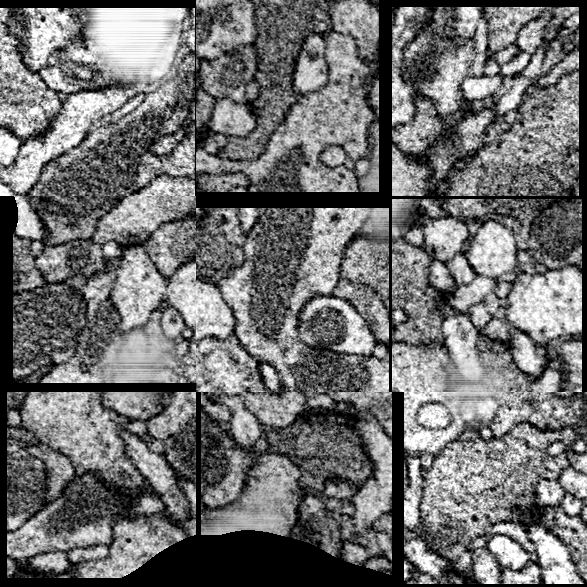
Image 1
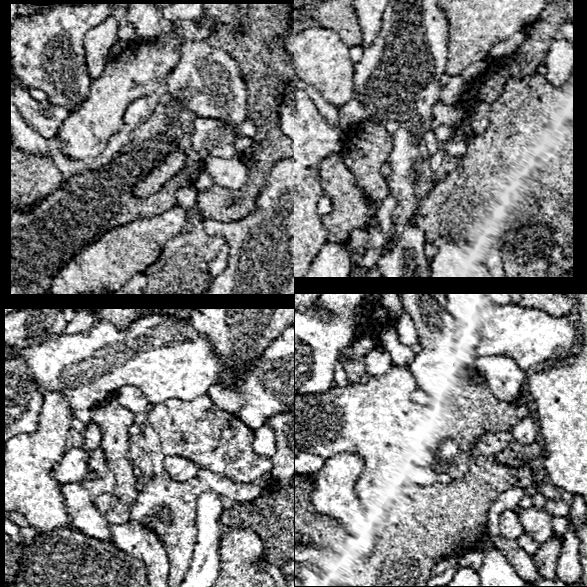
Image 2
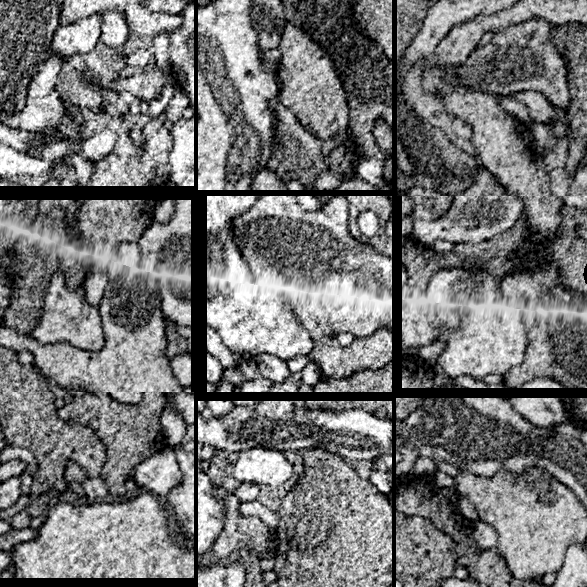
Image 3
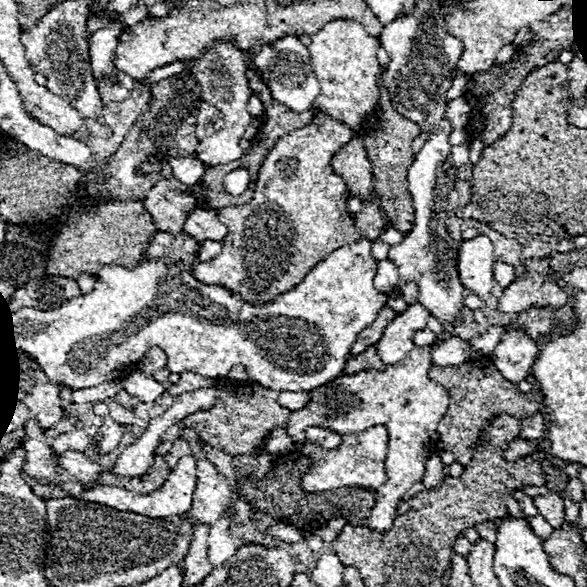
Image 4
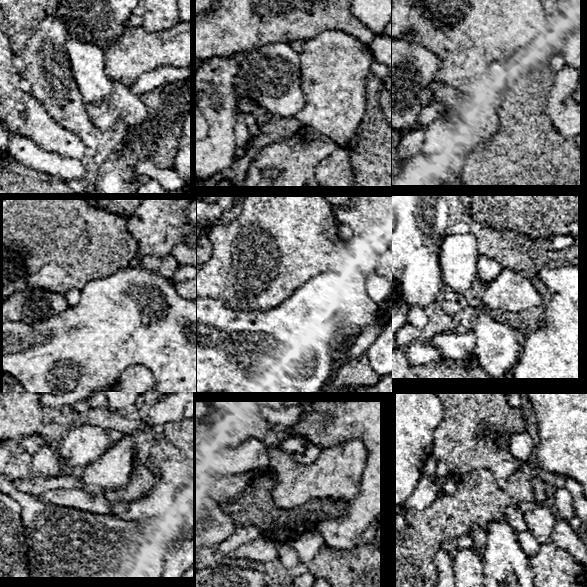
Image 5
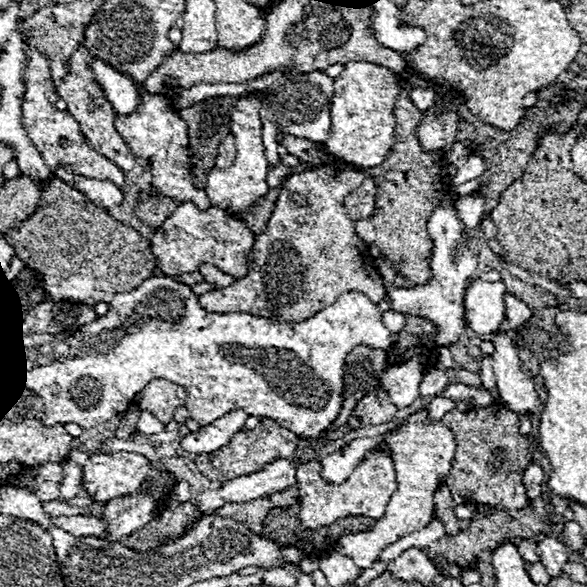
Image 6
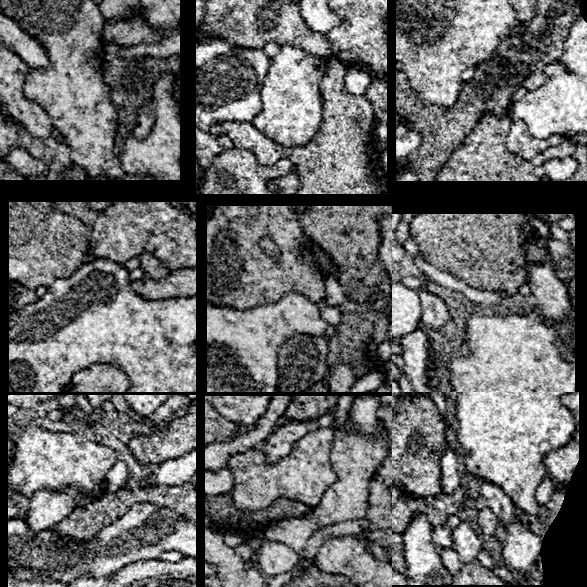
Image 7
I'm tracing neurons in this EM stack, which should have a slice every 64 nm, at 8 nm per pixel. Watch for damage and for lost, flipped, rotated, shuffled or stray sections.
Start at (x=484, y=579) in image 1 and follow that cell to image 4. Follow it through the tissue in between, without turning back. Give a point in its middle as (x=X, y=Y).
(x=461, y=586)

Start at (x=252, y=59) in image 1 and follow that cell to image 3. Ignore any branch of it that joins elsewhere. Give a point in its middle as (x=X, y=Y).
(x=431, y=203)

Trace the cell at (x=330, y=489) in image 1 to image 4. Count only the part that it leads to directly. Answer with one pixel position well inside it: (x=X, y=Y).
(x=404, y=569)

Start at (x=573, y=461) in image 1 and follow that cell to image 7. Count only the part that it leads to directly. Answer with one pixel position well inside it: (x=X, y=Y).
(x=489, y=522)

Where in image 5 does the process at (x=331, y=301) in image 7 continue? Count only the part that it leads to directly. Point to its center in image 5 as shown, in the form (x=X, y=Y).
(x=411, y=253)

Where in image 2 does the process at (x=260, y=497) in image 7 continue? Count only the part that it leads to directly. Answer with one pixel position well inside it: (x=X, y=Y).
(x=334, y=496)

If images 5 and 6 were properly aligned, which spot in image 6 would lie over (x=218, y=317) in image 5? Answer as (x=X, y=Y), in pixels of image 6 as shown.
(x=245, y=335)

